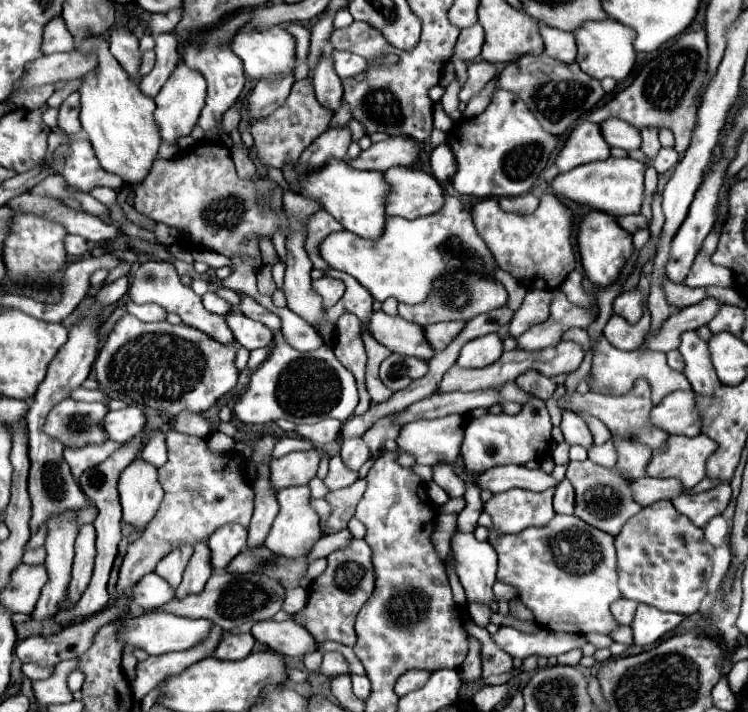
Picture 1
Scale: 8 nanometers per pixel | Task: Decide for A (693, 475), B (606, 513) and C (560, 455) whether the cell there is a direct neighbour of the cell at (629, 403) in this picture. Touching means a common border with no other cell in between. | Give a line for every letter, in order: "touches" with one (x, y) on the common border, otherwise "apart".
A: touches (665, 446)
B: touches (634, 441)
C: apart

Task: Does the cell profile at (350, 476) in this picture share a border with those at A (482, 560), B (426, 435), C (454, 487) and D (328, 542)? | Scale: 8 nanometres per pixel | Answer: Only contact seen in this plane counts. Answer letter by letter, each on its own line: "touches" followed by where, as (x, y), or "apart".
A: apart
B: apart
C: apart
D: apart

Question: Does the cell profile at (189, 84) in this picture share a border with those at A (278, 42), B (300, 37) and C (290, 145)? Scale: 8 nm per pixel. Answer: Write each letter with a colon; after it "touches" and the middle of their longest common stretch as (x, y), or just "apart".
A: apart
B: apart
C: apart

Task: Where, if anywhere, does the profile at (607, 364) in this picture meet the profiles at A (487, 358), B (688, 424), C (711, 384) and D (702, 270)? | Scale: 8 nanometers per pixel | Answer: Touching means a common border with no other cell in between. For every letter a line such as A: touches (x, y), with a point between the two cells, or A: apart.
A: apart
B: touches (670, 393)
C: touches (687, 380)
D: apart

